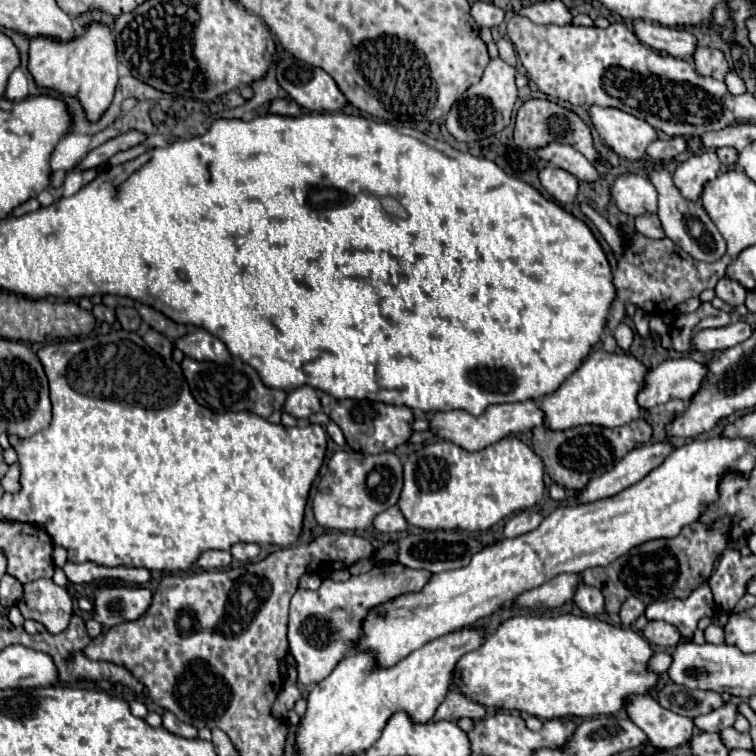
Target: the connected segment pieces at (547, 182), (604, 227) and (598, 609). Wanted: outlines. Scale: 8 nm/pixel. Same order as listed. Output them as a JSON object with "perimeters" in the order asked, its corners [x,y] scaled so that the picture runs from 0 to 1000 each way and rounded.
{"perimeters":[[[[724,220],[713,228],[713,238],[718,243],[718,249],[742,270],[755,270],[763,259],[763,249],[766,249],[766,238],[753,230],[750,225],[745,222],[737,222],[737,220]]],[[[775,267],[767,270],[770,282],[786,296],[794,310],[799,313],[803,321],[808,325],[810,331],[823,339],[825,336],[825,325],[823,319],[807,295],[780,274]]],[[[769,772],[761,780],[758,796],[779,815],[790,815],[790,812],[798,810],[798,788],[795,788],[795,783],[790,778],[779,778],[779,775]]]]}

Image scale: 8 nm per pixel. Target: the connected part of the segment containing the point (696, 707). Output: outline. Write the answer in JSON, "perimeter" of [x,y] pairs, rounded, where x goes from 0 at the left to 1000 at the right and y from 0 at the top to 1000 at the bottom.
{"perimeter":[[[882,905],[872,915],[872,931],[893,944],[922,950],[927,944],[938,944],[946,937],[959,934],[954,918],[938,915],[938,913],[911,913],[898,905]]]}

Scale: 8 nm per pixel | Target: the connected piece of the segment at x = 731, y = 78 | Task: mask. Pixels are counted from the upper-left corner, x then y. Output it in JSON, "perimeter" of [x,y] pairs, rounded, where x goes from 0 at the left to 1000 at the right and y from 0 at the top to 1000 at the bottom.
{"perimeter":[[[964,95],[964,98],[959,101],[959,111],[962,111],[964,122],[970,122],[970,124],[980,124],[980,122],[988,119],[983,103],[980,103],[978,98],[972,98],[972,95]]]}

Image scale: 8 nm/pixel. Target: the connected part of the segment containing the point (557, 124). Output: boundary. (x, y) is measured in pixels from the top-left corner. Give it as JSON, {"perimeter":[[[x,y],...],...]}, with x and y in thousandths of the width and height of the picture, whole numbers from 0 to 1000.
{"perimeter":[[[697,132],[697,135],[692,135],[692,140],[684,148],[684,161],[681,161],[679,183],[681,183],[681,190],[687,196],[716,196],[716,193],[721,193],[726,188],[755,190],[776,212],[782,212],[782,214],[790,212],[790,198],[784,193],[782,172],[776,169],[776,164],[761,148],[734,138],[729,132]]]}

